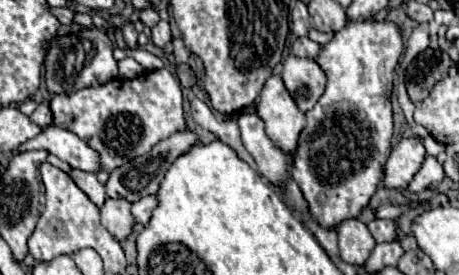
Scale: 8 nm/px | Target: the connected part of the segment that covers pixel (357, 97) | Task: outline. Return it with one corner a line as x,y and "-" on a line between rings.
349,20
345,28
335,32
333,40
325,44
317,56
317,64
327,74
327,88
317,100
313,110
307,112
307,126
301,132
299,146
293,154
293,180
303,190
313,218
321,226
337,226
345,218
355,218
375,194
383,180
383,166
391,150
393,136
393,112
391,112
391,88
393,72
403,52
401,28
387,20

